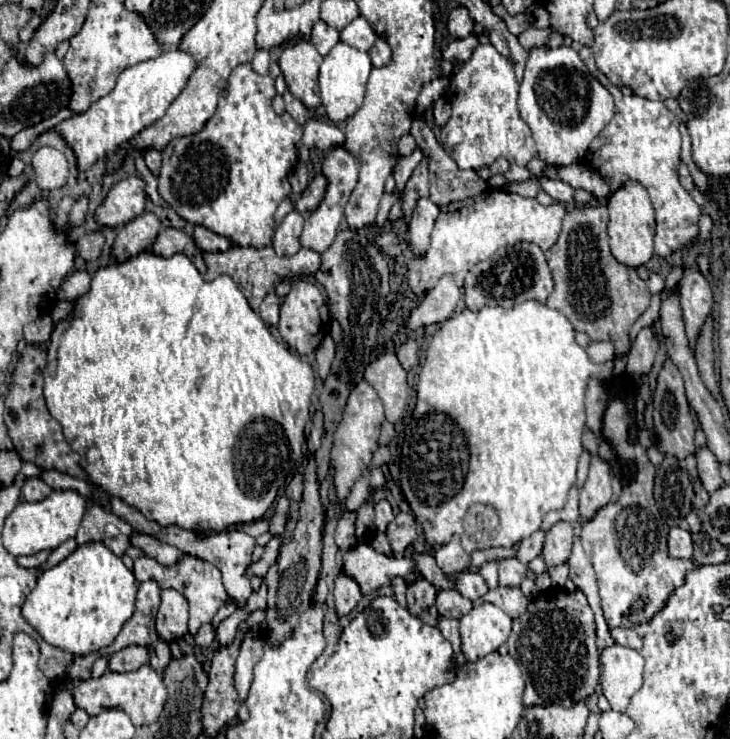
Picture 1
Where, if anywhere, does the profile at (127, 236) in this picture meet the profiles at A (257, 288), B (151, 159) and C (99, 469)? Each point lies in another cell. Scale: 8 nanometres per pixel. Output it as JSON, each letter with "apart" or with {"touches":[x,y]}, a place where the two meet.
{"A":"apart","B":"apart","C":{"touches":[132,257]}}

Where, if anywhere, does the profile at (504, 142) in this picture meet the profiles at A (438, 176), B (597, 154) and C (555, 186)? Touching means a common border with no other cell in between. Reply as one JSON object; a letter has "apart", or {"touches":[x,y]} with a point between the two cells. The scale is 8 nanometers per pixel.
{"A":{"touches":[452,157]},"B":"apart","C":"apart"}

